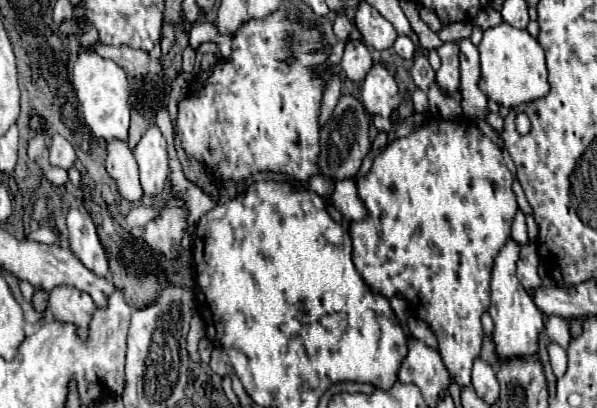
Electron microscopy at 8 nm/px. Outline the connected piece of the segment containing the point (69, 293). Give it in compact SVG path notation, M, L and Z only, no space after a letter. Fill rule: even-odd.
M57 286L51 290L49 310L55 320L59 320L63 324L77 326L79 338L87 338L89 322L91 322L93 310L95 310L95 304L89 298L89 294L79 292L77 288Z

